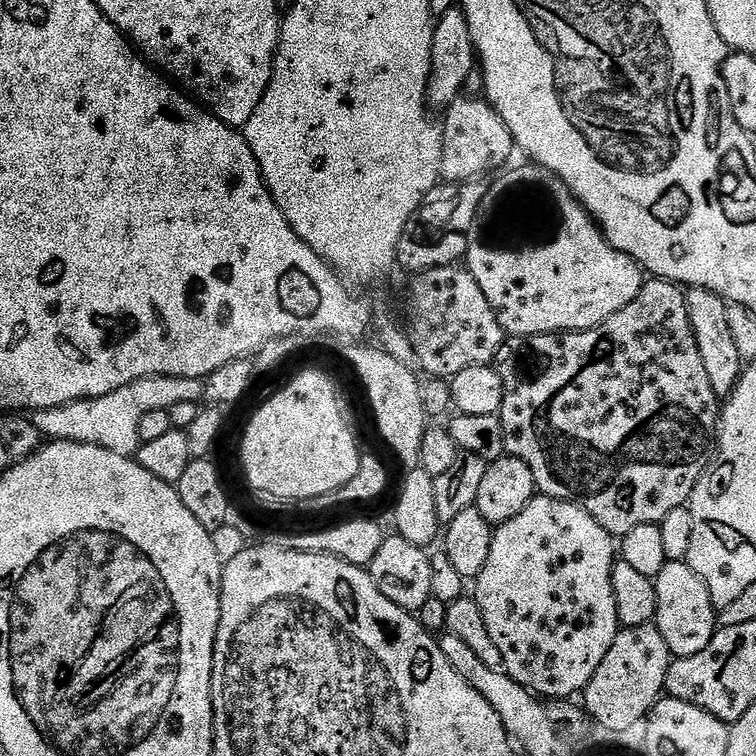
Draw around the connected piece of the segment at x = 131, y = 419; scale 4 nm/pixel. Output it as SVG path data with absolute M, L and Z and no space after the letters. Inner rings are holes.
M148 376L145 380L130 382L130 386L122 386L122 390L114 390L114 394L106 394L98 398L89 400L75 400L69 404L63 404L57 408L47 408L46 410L37 410L31 413L30 419L32 424L41 437L49 441L65 440L66 442L86 442L87 444L97 444L106 450L114 450L114 454L135 457L136 451L140 449L140 435L138 434L138 422L142 422L145 414L150 414L150 410L159 408L169 409L178 404L186 402L190 398L189 381L173 376Z

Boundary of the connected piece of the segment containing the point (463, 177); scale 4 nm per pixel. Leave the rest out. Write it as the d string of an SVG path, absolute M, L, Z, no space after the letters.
M461 95L449 104L446 109L448 117L442 120L444 137L440 174L448 182L471 181L490 174L486 172L495 173L505 167L508 155L514 152L512 135L499 113L493 110L487 99L475 100L468 95Z

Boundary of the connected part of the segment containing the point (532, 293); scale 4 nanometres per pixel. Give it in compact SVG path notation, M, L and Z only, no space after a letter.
M566 200L562 206L564 212L564 236L552 244L552 248L544 248L540 252L528 252L516 256L508 252L490 250L480 244L470 244L466 257L466 267L474 274L474 282L482 286L482 294L486 294L486 302L494 310L502 330L509 337L545 336L551 332L585 332L610 318L610 314L618 314L622 306L630 306L634 298L642 290L646 273L639 264L629 256L614 250L610 242L600 231L591 214L584 209L579 200Z

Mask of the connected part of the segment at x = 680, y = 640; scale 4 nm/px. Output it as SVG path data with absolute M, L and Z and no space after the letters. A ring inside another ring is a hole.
M682 560L668 561L654 579L658 598L654 623L662 638L666 638L666 646L670 646L673 657L689 656L698 654L698 650L706 650L718 627L718 609L712 604L706 582L702 582L702 578L698 578L692 567Z

